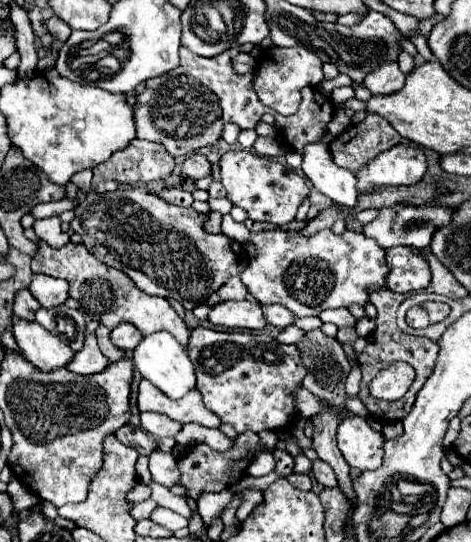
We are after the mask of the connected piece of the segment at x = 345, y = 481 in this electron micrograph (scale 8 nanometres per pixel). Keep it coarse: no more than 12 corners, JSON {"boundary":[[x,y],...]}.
{"boundary":[[338,417],[312,419],[314,451],[338,475],[342,493],[354,501],[352,479],[336,447]]}

